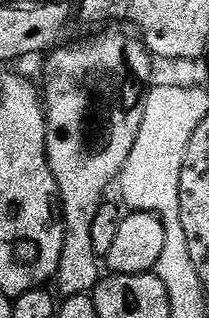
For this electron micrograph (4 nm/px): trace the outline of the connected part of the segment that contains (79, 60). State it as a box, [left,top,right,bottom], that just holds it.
[44,31,151,296]

